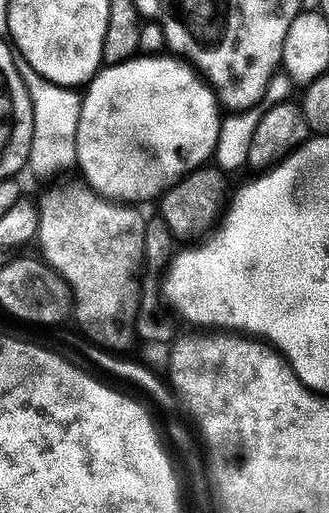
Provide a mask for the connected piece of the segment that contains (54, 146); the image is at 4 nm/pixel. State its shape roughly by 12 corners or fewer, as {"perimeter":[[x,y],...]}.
{"perimeter":[[29,62],[17,74],[33,106],[29,172],[76,167],[82,95]]}

